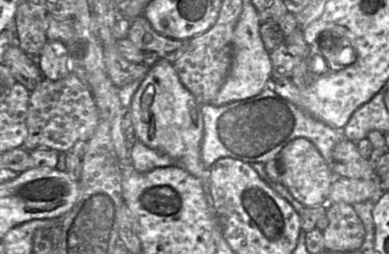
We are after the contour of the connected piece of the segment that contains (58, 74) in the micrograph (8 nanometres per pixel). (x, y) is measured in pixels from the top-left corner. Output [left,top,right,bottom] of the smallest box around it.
[37,40,71,81]

